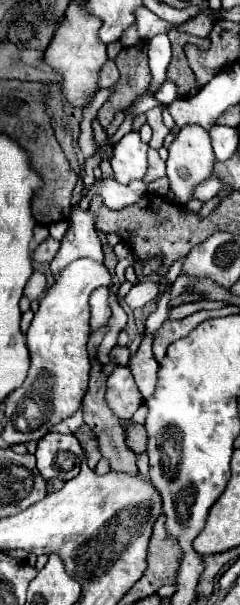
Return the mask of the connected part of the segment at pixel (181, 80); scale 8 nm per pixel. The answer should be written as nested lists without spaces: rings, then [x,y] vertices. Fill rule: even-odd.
[[[172,30],[170,32],[170,42],[172,43],[172,60],[169,64],[169,80],[174,81],[174,84],[176,84],[178,98],[186,98],[186,96],[192,98],[198,92],[198,86],[196,86],[194,72],[190,70],[182,48],[184,48],[186,42],[190,42],[200,50],[208,50],[211,44],[210,38],[194,38],[194,36],[188,36],[188,34]]]

